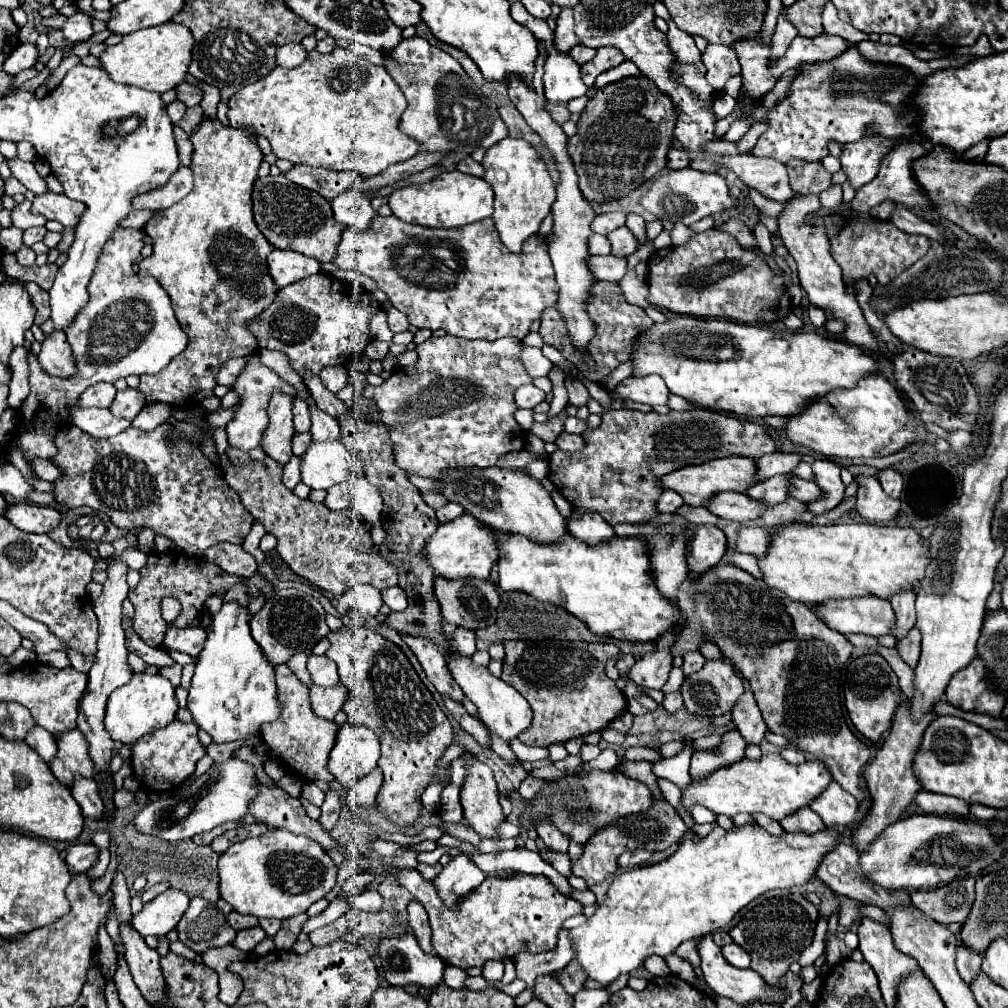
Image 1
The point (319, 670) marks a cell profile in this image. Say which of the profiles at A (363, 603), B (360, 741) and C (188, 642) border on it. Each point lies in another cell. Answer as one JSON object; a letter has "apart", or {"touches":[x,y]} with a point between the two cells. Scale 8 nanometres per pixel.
{"A":"apart","B":"apart","C":"apart"}

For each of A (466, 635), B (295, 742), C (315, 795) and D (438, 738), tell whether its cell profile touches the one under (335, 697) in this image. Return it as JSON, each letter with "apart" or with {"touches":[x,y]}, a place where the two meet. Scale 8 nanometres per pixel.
{"A":"apart","B":{"touches":[314,711]},"C":"apart","D":{"touches":[347,694]}}

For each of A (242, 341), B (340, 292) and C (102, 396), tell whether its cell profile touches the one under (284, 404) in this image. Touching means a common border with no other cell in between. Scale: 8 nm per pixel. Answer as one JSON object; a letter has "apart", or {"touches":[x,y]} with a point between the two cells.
{"A":"apart","B":"apart","C":"apart"}

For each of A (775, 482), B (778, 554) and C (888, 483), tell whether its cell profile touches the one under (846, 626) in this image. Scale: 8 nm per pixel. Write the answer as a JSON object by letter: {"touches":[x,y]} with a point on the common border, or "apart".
{"A":"apart","B":{"touches":[854,597]},"C":"apart"}

